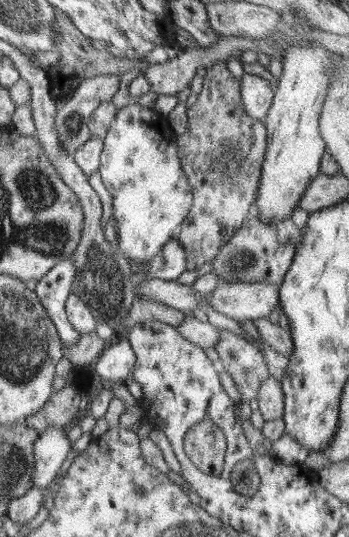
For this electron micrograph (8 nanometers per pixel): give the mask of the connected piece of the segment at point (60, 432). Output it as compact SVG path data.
M48 426L47 430L40 432L40 437L33 445L34 471L31 474L31 487L43 489L49 487L57 472L61 470L72 448L67 432L68 428L57 426Z

